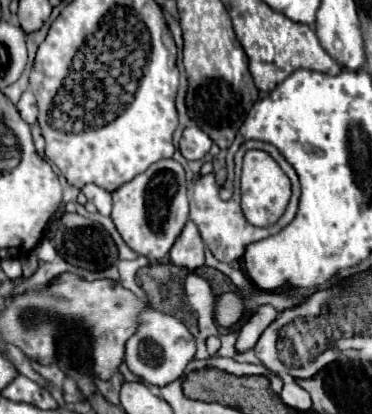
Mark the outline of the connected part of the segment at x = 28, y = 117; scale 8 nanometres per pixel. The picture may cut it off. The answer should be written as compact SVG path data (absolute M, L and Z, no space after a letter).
M26 90L18 102L18 112L20 116L28 122L28 124L36 124L36 116L38 116L38 108L36 108L36 98L32 94L32 90Z

